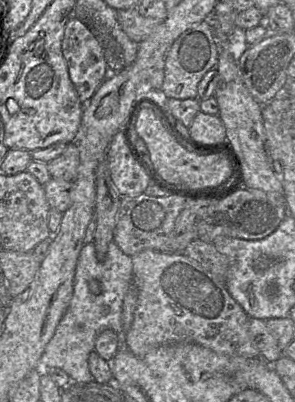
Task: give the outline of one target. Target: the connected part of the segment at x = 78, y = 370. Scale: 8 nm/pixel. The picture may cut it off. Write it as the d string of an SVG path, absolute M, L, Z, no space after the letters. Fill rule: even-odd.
M113 240L108 246L105 260L96 258L94 243L82 247L74 275L73 295L69 306L60 320L51 340L40 358L45 368L60 368L71 378L71 383L86 384L94 380L88 364L89 354L95 350L95 340L99 333L111 329L122 334L122 306L124 297L133 284L132 257L126 255ZM91 279L101 282L102 291L95 295L89 290Z

